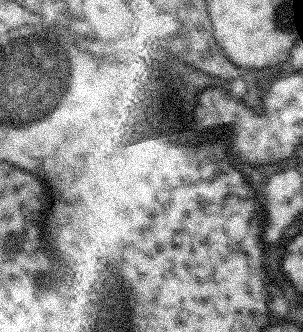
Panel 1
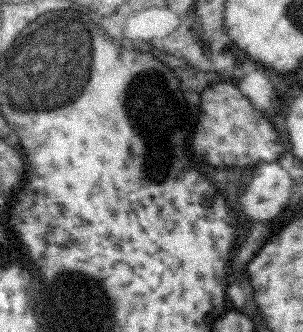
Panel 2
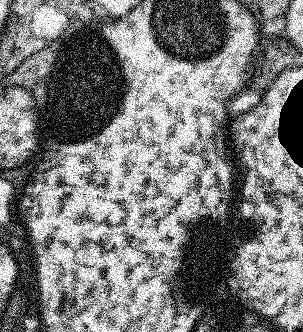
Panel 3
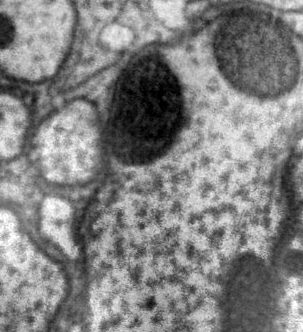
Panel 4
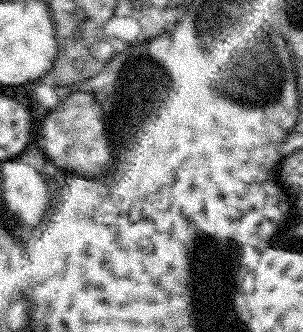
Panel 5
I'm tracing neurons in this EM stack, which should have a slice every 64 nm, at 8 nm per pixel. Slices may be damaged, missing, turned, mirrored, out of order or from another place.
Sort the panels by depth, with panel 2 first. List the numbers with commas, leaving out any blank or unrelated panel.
2, 5, 1, 4, 3

